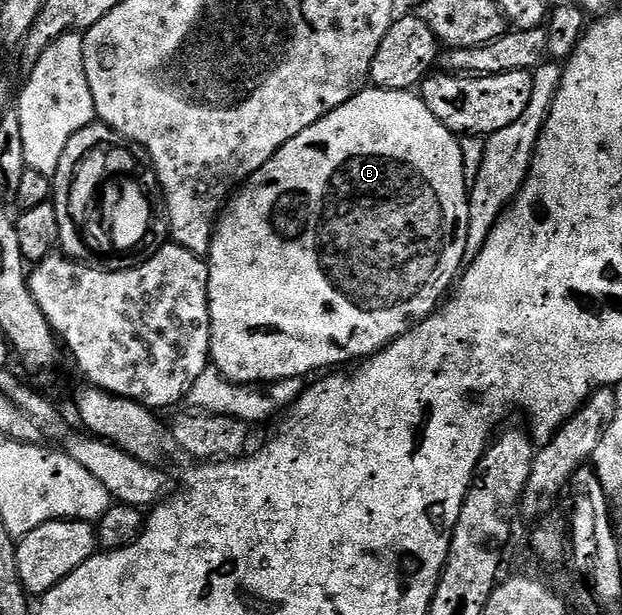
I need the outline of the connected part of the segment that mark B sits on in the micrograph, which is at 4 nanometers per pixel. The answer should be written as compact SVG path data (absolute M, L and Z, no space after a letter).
M364 87L362 91L353 99L349 99L341 107L329 111L313 127L305 127L301 135L289 139L261 167L257 172L244 181L241 188L228 200L221 216L218 218L215 235L211 239L211 252L209 254L209 319L211 320L211 360L210 364L225 379L234 381L237 385L258 385L265 381L280 381L281 379L293 379L294 377L306 378L307 373L318 374L320 371L330 370L332 367L343 367L346 361L350 363L358 362L360 359L366 359L373 354L378 353L393 339L397 339L401 334L406 333L412 325L423 321L436 307L448 296L449 290L456 284L461 270L465 265L465 258L468 256L467 232L469 231L469 173L463 170L463 149L459 146L460 138L451 130L446 129L429 111L429 107L424 103L422 96L418 92L402 89L401 91L389 91L388 89L377 89L374 87Z

